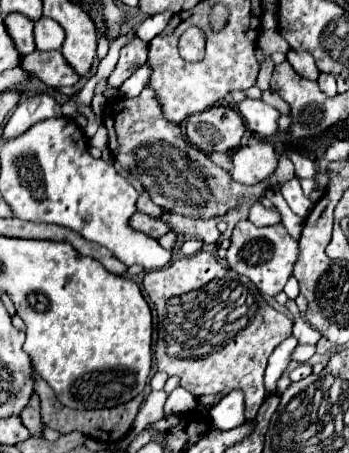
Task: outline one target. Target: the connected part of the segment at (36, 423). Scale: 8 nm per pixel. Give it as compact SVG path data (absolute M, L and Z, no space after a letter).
M34 393L30 397L30 401L28 401L28 405L24 407L24 413L20 413L20 419L24 421L24 425L28 427L28 431L32 433L32 437L42 437L42 427L44 427L42 417L40 417L40 405L38 403L40 403L40 399Z

